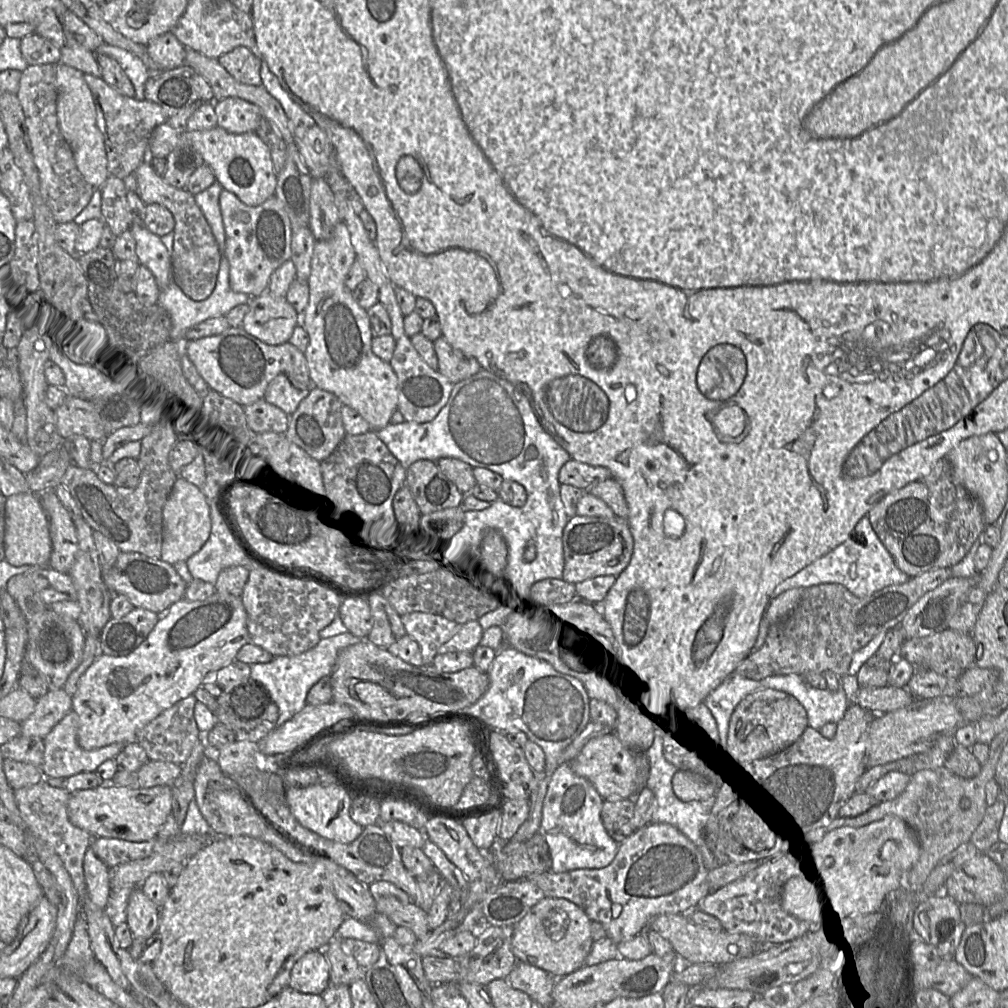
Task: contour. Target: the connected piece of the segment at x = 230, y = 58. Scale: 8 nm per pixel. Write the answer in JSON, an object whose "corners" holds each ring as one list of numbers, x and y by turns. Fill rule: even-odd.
{"corners":[[238,46,217,60,237,82,254,86,262,84,261,61,249,48]]}

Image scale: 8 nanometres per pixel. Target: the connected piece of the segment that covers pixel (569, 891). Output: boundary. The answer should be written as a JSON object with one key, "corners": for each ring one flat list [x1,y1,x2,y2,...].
{"corners":[[649,823,619,843,613,861,601,869,576,869,562,873,551,870,524,878,533,881,546,897,563,898,582,908,591,921,601,923,615,944,644,933,649,922,663,914,689,913,711,891,708,872,696,846,677,828,665,823]]}

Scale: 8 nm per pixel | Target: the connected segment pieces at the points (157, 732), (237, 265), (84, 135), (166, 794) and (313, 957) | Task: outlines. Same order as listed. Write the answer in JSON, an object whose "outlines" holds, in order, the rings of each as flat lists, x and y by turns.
{"outlines":[[[192,694,163,711,155,719,138,731,137,741,146,751,149,760,171,762,182,765,189,757,194,745,203,739,194,718,194,707,197,702]],[[222,189,219,206,225,230,224,255,229,262,229,284,233,291,250,297,267,291,270,275,291,258,292,225,276,196,258,206,248,206]],[[63,63,56,64,57,118,59,129,72,149,76,166,87,183,99,189,109,176,103,135,96,124,96,110,84,73]],[[105,783,93,789,78,790,71,793,67,811,71,823,88,832,92,835,92,838,117,838,130,842,148,841,157,836,167,817,172,814,172,786,161,785,140,788,138,783,132,787,115,786,111,783]],[[324,950,303,955,291,969,288,987,304,993,322,995,330,984,330,967]]]}

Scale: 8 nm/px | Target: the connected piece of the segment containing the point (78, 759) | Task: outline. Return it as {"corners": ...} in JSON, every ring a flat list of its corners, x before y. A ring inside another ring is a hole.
{"corners":[[69,712,43,739,44,761,40,770,44,778,66,779,82,772,94,772,104,761,114,759,127,743,113,743,94,750,84,750,77,742,79,716]]}

